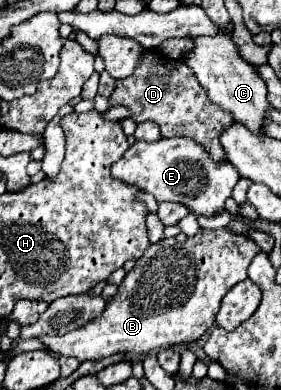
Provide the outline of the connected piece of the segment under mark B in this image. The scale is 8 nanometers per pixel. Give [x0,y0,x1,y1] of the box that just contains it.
[38,228,260,362]

